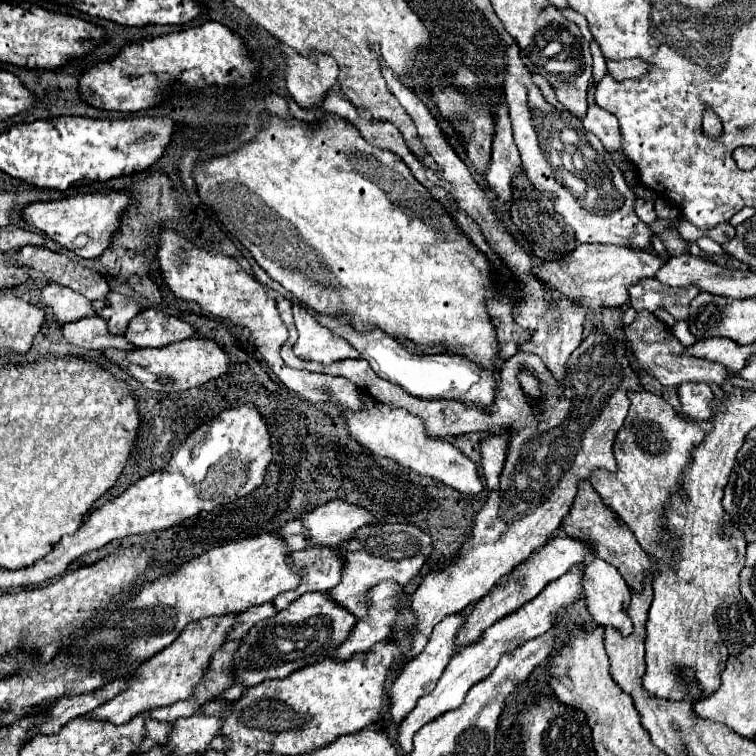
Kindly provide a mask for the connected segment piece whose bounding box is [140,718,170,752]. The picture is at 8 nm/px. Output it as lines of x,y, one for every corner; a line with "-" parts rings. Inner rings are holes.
152,718
146,719
146,736
144,736
144,744
140,744
140,752
147,752
156,746
156,744
164,744
166,742
166,736
168,736
168,726
166,722
158,722
158,720
152,720

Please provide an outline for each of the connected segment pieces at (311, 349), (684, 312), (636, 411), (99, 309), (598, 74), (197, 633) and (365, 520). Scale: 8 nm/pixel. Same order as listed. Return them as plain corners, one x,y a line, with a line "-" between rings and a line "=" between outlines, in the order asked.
294,304
294,322
298,330
298,340
294,344
294,354
302,360
314,360
320,364
332,364
346,358
360,358
344,338
336,336
324,328
304,306
=
656,278
642,280
640,284
634,284
628,288
630,294
630,306
634,306
636,312
648,310
656,312
656,308
668,310
676,320
688,318
688,306
694,296
698,296
696,286
690,288
670,288
660,284
=
646,390
628,392
628,396
630,410
614,440
614,458
618,470
596,470
588,480
604,504
612,508
634,532
642,548
660,562
672,564
674,548
662,544
662,510
668,498
676,494
676,488
680,488
678,482
682,480
682,470
690,464
690,452
702,442
704,430
698,424
680,418
660,396
654,396
=
108,292
102,302
92,302
92,306
94,312
108,322
108,330
112,334
124,334
128,322
140,312
140,306
132,298
118,292
=
595,40
590,42
590,51
593,59
594,78
600,80
606,74
606,60
604,60
604,56
600,52
600,46
596,44
=
228,614
228,616
204,618
200,622
188,624
188,628
184,628
184,632
180,632
180,636
170,646
156,652
152,658
142,662
134,670
134,674
130,676
132,684
128,684
128,688
124,692
120,692
112,700
104,702
100,708
92,710
88,714
88,718
104,720
104,722
112,722
112,724
120,726
120,724
130,722
140,712
146,712
148,708
158,708
158,706
166,706
176,700
188,698
192,694
194,686
202,680
202,676
208,668
210,656
214,654
214,650
218,650
224,644
226,634
228,634
230,626
234,624
234,618
236,618
236,614
=
330,500
304,514
300,520
308,530
308,546
338,546
350,540
356,528
374,522
368,510
344,500

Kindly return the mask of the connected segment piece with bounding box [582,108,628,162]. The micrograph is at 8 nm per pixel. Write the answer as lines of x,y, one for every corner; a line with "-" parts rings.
590,108
588,116
582,120
584,128
590,130
592,134
596,134
604,148
608,152
618,152
622,156
624,162
628,162
628,158
622,154
622,134
620,134
620,124
616,120
616,116
608,114
602,108

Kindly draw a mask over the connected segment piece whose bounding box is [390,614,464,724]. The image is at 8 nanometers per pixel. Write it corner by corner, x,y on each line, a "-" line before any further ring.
454,614
454,616
448,616
444,622
440,622
432,634
430,634
430,640
426,644
426,648
422,650
422,654
416,658
416,660
410,660
402,674
396,678
396,682
392,684
390,688
390,716
392,716
392,722
402,722
406,718
406,714
416,706
418,698
424,696
424,694
430,694
434,688
436,688
436,682
438,678
442,676
446,664
450,662
450,658
456,654
456,646
454,646
454,636
456,632
460,630
460,626
464,624
464,614

